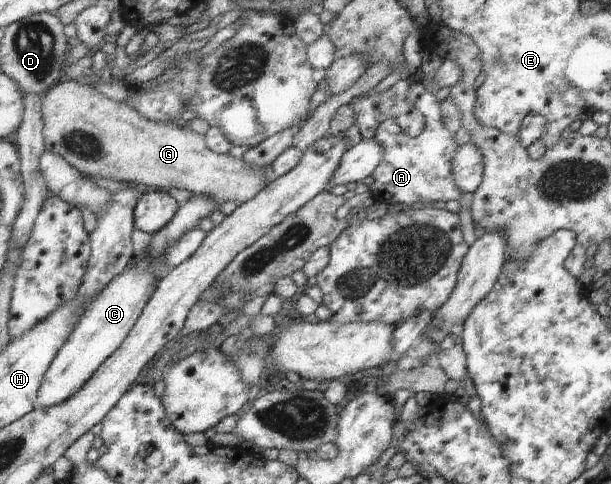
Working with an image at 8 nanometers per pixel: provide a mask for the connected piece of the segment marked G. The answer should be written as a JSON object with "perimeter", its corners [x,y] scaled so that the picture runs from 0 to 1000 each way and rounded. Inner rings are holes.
{"perimeter":[[[128,167],[92,171],[72,200],[72,285],[74,308],[101,320],[118,345],[141,362],[170,366],[190,376],[211,376],[232,390],[275,393],[282,388],[306,393],[318,403],[344,403],[357,419],[381,415],[388,426],[406,419],[429,399],[435,386],[432,349],[406,341],[399,329],[383,320],[360,318],[340,304],[334,277],[324,277],[309,264],[295,264],[288,254],[252,254],[236,246],[223,225],[177,205],[157,186],[154,176],[137,176]]]}

